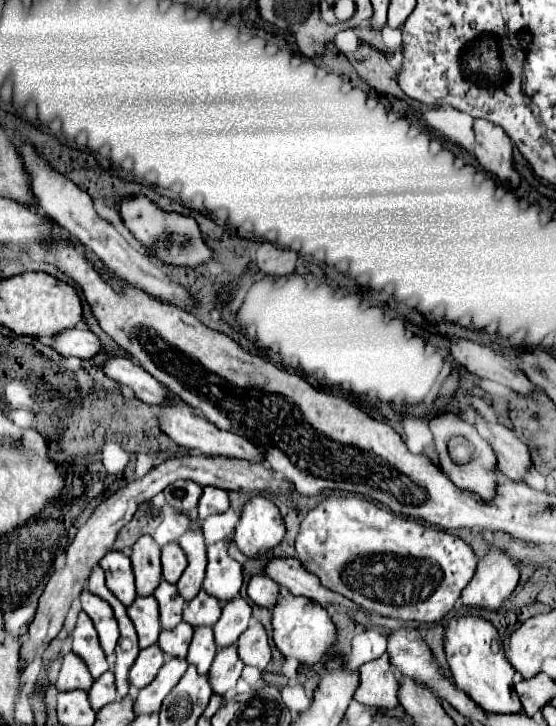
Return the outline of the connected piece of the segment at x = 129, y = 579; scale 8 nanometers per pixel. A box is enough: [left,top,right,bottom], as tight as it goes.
[100,552,136,606]

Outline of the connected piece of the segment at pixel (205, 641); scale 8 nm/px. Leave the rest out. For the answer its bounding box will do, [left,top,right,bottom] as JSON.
[186,628,216,674]

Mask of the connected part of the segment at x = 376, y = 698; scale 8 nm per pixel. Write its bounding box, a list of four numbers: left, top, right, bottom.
[354,654,398,708]

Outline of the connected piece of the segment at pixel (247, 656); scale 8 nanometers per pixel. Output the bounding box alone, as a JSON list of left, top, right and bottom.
[236,622,270,670]

